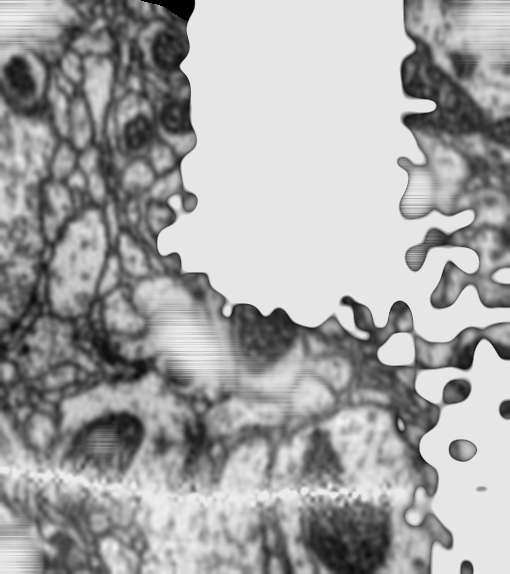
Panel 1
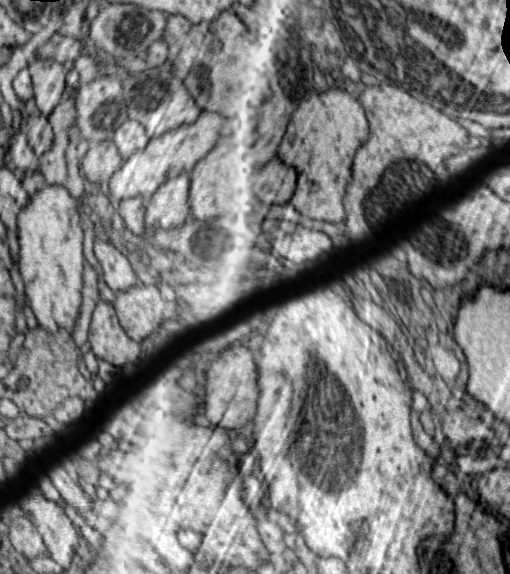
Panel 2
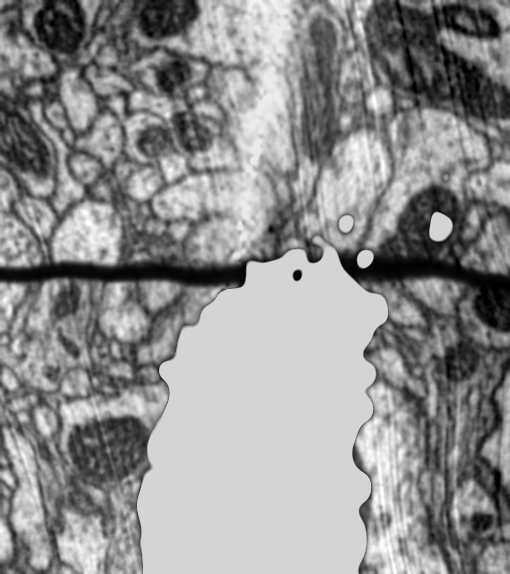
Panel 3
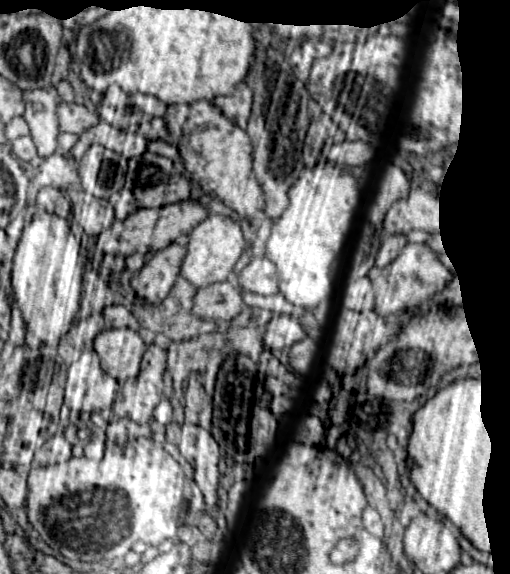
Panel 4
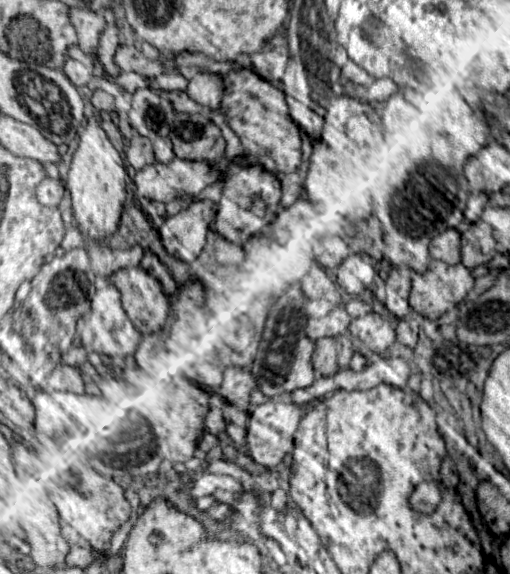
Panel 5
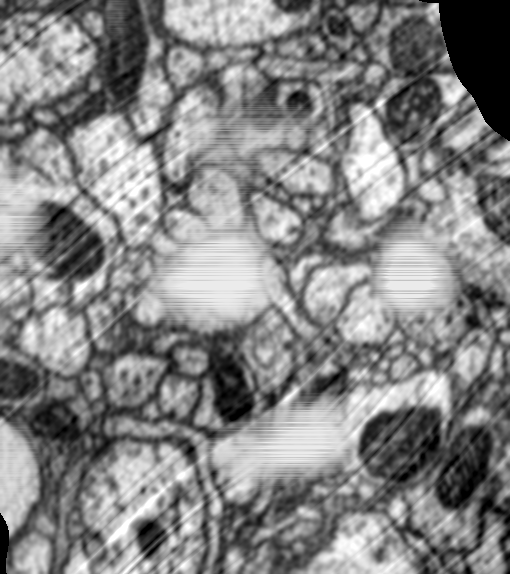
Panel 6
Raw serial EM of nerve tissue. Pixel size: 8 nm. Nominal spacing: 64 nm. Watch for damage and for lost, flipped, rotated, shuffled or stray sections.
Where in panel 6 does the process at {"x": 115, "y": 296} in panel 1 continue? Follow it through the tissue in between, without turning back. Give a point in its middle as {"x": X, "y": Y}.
{"x": 364, "y": 321}

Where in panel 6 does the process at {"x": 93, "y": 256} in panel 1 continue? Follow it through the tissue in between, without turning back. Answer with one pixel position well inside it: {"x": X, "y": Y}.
{"x": 374, "y": 176}

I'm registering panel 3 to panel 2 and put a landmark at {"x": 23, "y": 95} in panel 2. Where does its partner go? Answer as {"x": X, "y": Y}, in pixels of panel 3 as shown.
{"x": 56, "y": 122}

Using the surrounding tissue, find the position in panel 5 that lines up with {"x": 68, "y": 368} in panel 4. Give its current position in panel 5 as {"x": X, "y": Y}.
{"x": 94, "y": 294}

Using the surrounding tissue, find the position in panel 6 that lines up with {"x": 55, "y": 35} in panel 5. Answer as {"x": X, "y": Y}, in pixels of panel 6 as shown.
{"x": 390, "y": 39}

